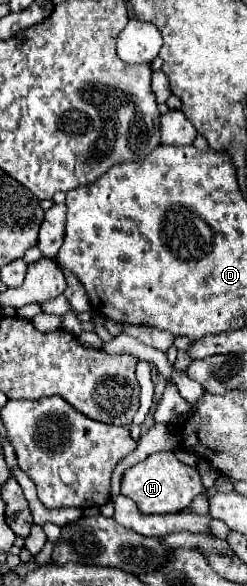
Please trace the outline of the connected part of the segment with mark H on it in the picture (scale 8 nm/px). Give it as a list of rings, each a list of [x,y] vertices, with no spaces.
[[[173,452],[149,454],[143,462],[125,470],[121,494],[129,496],[143,514],[177,514],[191,506],[193,498],[203,492],[201,476],[195,468],[179,462]]]

